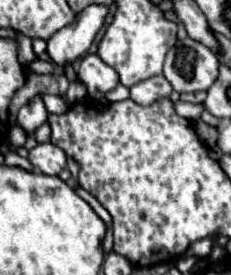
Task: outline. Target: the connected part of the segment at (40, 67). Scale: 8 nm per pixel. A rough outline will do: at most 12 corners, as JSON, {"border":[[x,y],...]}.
{"border":[[35,58],[29,65],[37,74],[52,74],[55,65],[51,61]]}

